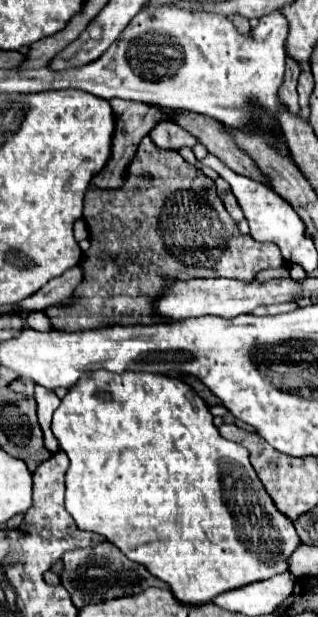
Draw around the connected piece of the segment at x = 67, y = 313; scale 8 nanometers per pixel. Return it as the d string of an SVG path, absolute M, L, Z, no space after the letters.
M143 137L141 145L139 145L139 151L135 155L135 161L129 165L123 189L115 189L115 191L107 189L107 191L103 191L103 189L97 189L97 187L89 187L89 191L85 195L83 219L87 221L87 227L89 227L91 247L89 247L87 253L83 253L83 259L81 259L81 269L83 269L85 277L83 277L81 285L75 289L73 297L77 297L77 299L69 307L47 307L43 311L49 317L49 321L51 321L51 329L55 329L55 331L77 331L77 329L81 331L81 329L93 329L93 327L103 327L103 325L119 325L119 323L123 323L123 325L161 323L165 319L159 319L159 317L151 315L151 305L157 299L157 293L161 293L161 285L163 285L165 277L169 277L169 279L183 279L183 281L195 279L195 277L203 277L203 279L207 279L207 277L227 277L227 279L239 279L239 281L253 281L259 271L271 269L271 267L281 267L285 263L285 261L281 261L281 253L277 253L275 245L257 243L257 241L253 241L253 237L239 233L237 223L229 217L229 213L225 213L225 207L221 205L221 199L215 193L215 183L209 177L205 177L197 167L189 165L177 151L159 149L157 145L153 145L153 141L149 137Z

